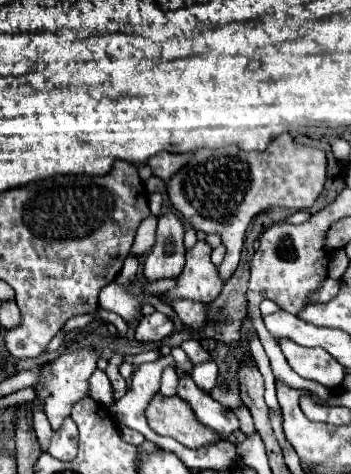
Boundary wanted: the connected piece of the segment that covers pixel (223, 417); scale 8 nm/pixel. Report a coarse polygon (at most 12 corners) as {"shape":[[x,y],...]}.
{"shape":[[192,378],[176,396],[192,406],[198,422],[228,438],[238,430],[234,412],[200,390]]}

